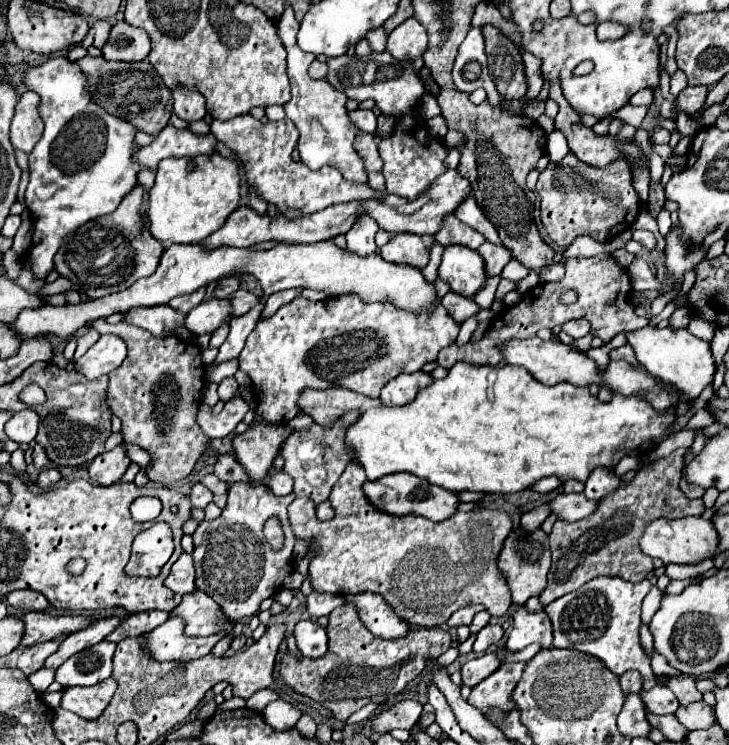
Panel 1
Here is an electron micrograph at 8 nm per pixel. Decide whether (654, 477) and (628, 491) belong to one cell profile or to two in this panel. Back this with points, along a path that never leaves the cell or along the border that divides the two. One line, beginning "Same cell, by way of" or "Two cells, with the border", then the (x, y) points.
Same cell, by way of (641, 482)

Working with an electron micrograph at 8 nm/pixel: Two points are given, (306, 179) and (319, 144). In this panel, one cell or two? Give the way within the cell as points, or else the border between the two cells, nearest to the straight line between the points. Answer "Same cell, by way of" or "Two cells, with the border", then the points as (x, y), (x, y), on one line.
Two cells, with the border (301, 161), (311, 170), (319, 170), (319, 168), (326, 165), (332, 166), (339, 170), (343, 178), (353, 182), (367, 183)

